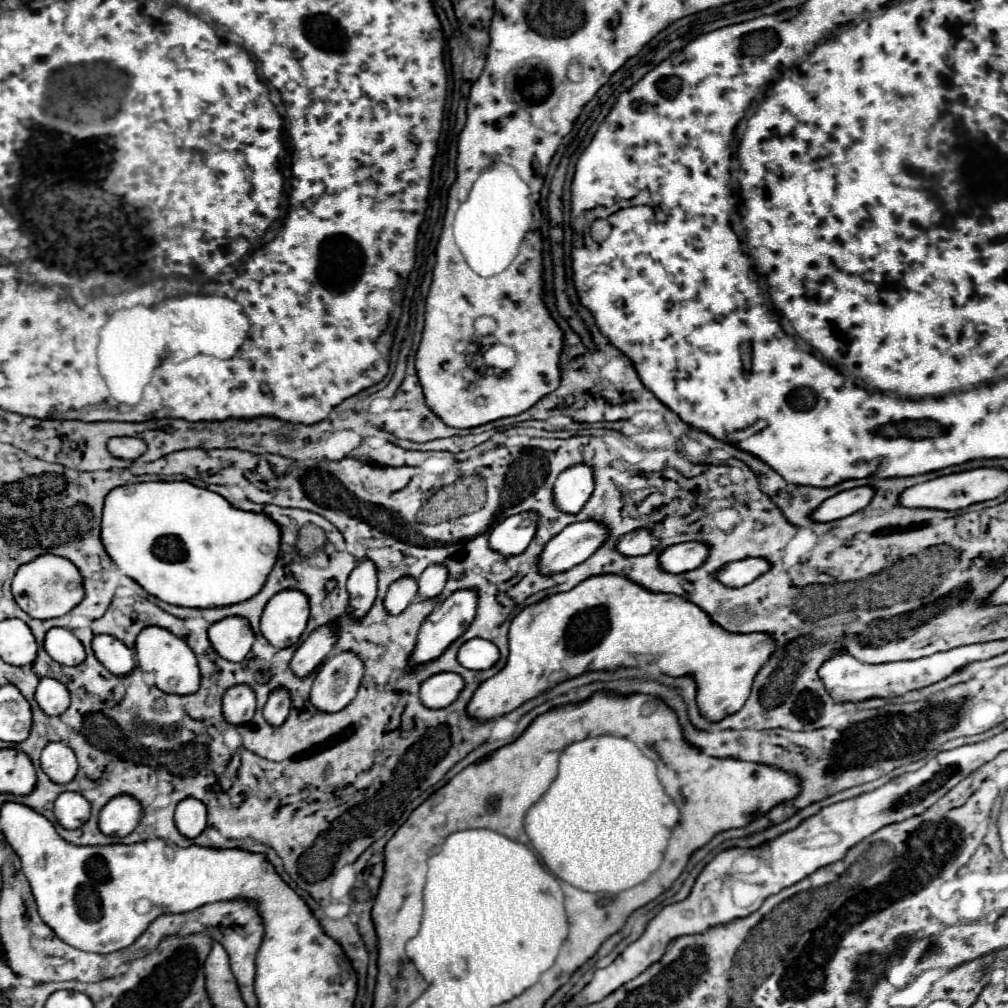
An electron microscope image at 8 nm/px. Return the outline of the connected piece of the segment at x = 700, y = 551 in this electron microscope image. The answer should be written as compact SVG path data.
M684 542L668 546L660 552L658 564L664 572L670 574L682 574L688 570L698 568L708 556L708 548L700 542Z

